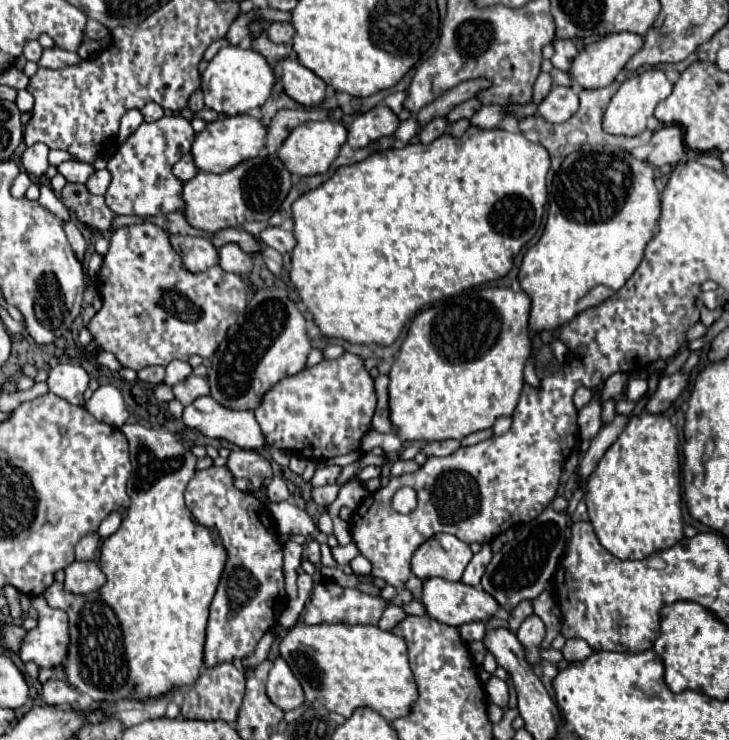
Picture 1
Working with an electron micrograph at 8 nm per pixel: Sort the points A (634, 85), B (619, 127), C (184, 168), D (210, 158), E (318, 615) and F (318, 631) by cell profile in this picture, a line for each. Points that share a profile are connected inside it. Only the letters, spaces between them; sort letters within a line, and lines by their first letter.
A B
C
D
E
F

